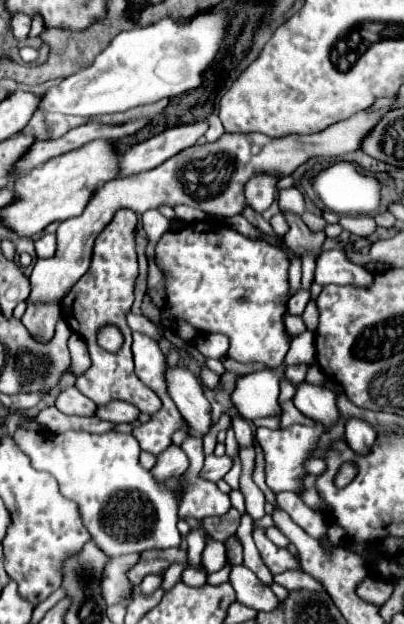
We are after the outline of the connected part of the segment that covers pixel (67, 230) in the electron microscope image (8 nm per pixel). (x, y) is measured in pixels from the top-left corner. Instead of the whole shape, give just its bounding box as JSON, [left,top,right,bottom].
[30,111,384,301]

